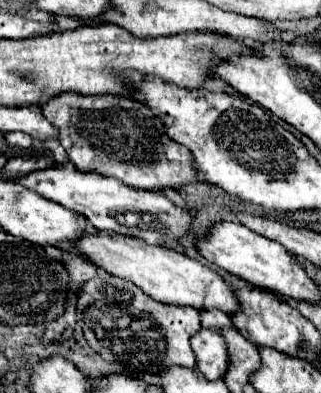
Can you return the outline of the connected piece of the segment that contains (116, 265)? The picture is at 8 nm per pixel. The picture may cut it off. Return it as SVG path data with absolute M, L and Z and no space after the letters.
M87 231L75 243L77 251L93 261L97 267L105 269L111 275L123 277L137 287L141 287L153 299L161 303L175 303L175 305L189 305L195 309L221 309L223 313L231 315L237 311L237 297L233 289L209 267L201 265L199 261L177 253L167 247L149 245L143 239L121 235L121 233L107 233L107 231Z

